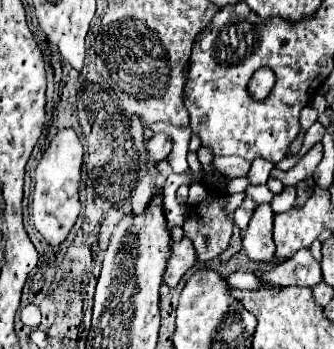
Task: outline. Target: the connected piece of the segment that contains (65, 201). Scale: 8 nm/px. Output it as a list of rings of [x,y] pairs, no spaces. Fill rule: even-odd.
[[[66,127],[56,133],[52,143],[48,145],[48,151],[44,151],[38,167],[36,167],[36,187],[34,187],[34,199],[32,199],[32,217],[36,229],[42,233],[42,237],[50,245],[60,245],[72,225],[76,223],[76,217],[80,213],[80,201],[78,201],[78,189],[80,189],[80,167],[82,167],[82,145],[78,141],[78,135],[74,129]]]

